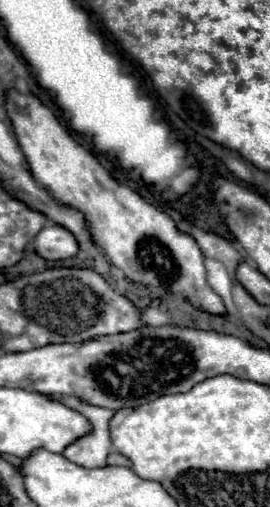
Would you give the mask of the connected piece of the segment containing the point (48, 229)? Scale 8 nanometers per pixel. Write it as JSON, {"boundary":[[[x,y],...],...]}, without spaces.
{"boundary":[[[46,224],[34,236],[34,252],[46,260],[64,260],[78,252],[78,244],[66,228],[58,224]]]}

